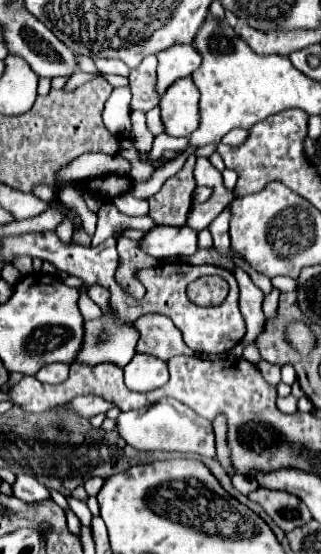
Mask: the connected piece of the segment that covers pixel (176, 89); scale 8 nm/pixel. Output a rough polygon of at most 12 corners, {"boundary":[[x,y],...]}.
{"boundary":[[177,79],[161,97],[165,133],[189,137],[199,91]]}

